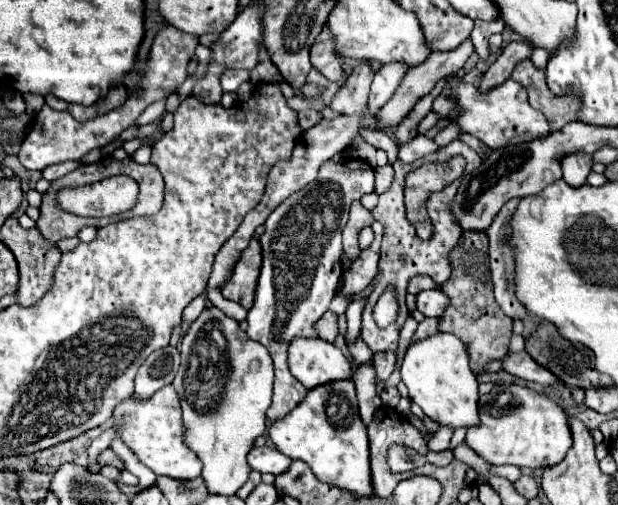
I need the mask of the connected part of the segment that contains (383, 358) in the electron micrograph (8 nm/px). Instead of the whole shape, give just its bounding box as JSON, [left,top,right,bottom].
[374,352,396,382]

